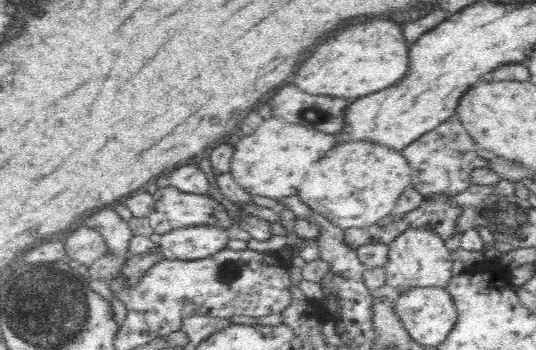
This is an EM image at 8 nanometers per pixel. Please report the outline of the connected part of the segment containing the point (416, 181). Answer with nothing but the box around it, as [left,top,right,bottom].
[400,114,491,197]

